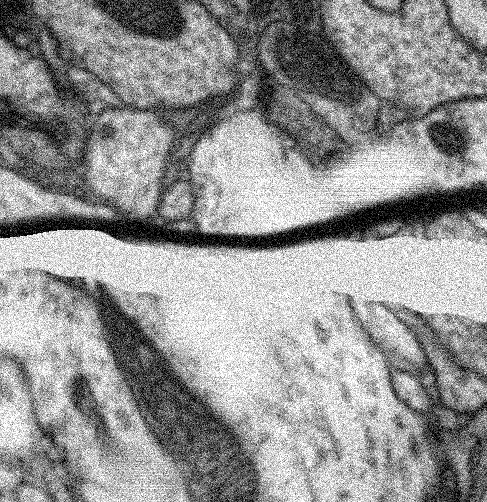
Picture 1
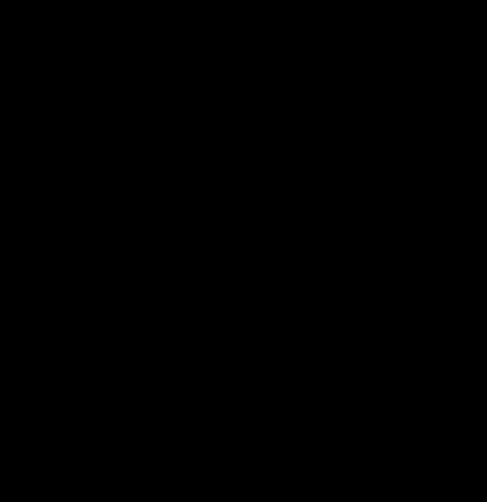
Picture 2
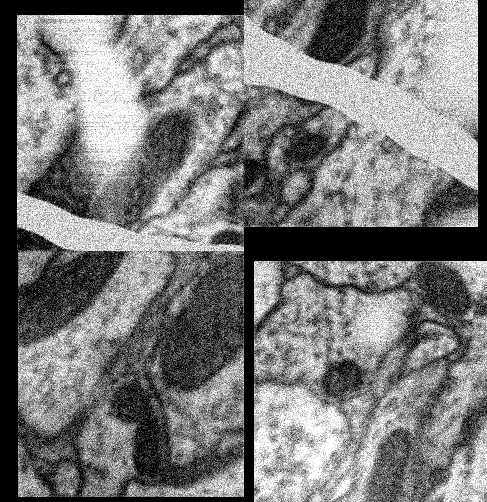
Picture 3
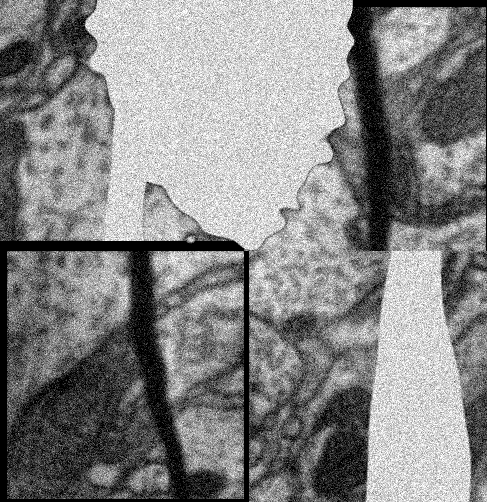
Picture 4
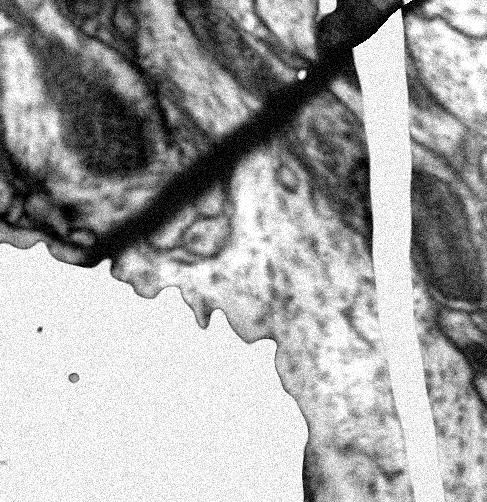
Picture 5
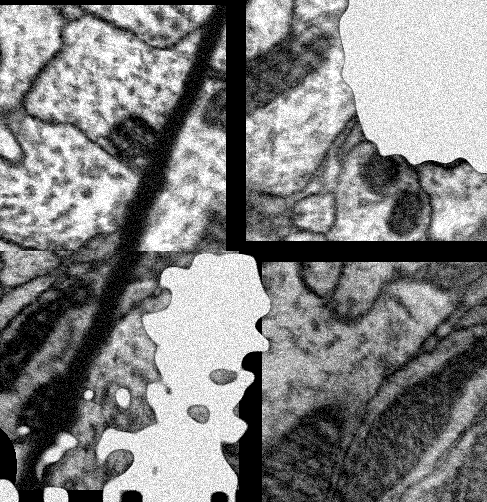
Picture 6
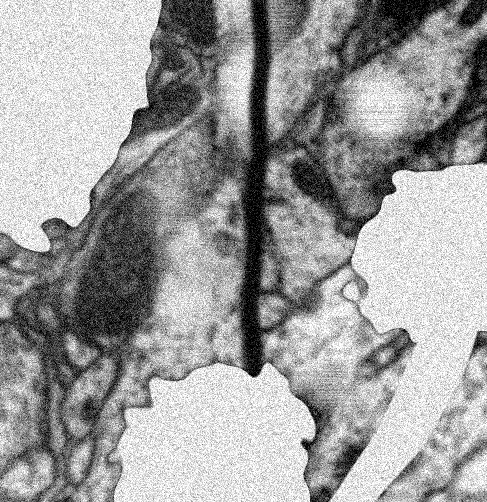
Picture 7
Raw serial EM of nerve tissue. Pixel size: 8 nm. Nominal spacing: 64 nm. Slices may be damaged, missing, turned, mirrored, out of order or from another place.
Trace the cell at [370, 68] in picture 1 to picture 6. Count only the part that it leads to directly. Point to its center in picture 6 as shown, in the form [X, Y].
[117, 88]

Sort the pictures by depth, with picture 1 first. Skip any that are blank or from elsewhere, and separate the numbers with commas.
1, 7, 5, 4, 3, 6

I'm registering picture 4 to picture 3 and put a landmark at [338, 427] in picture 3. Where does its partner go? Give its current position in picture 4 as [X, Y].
[294, 364]

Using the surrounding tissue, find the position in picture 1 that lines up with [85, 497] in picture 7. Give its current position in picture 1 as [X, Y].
[407, 423]

